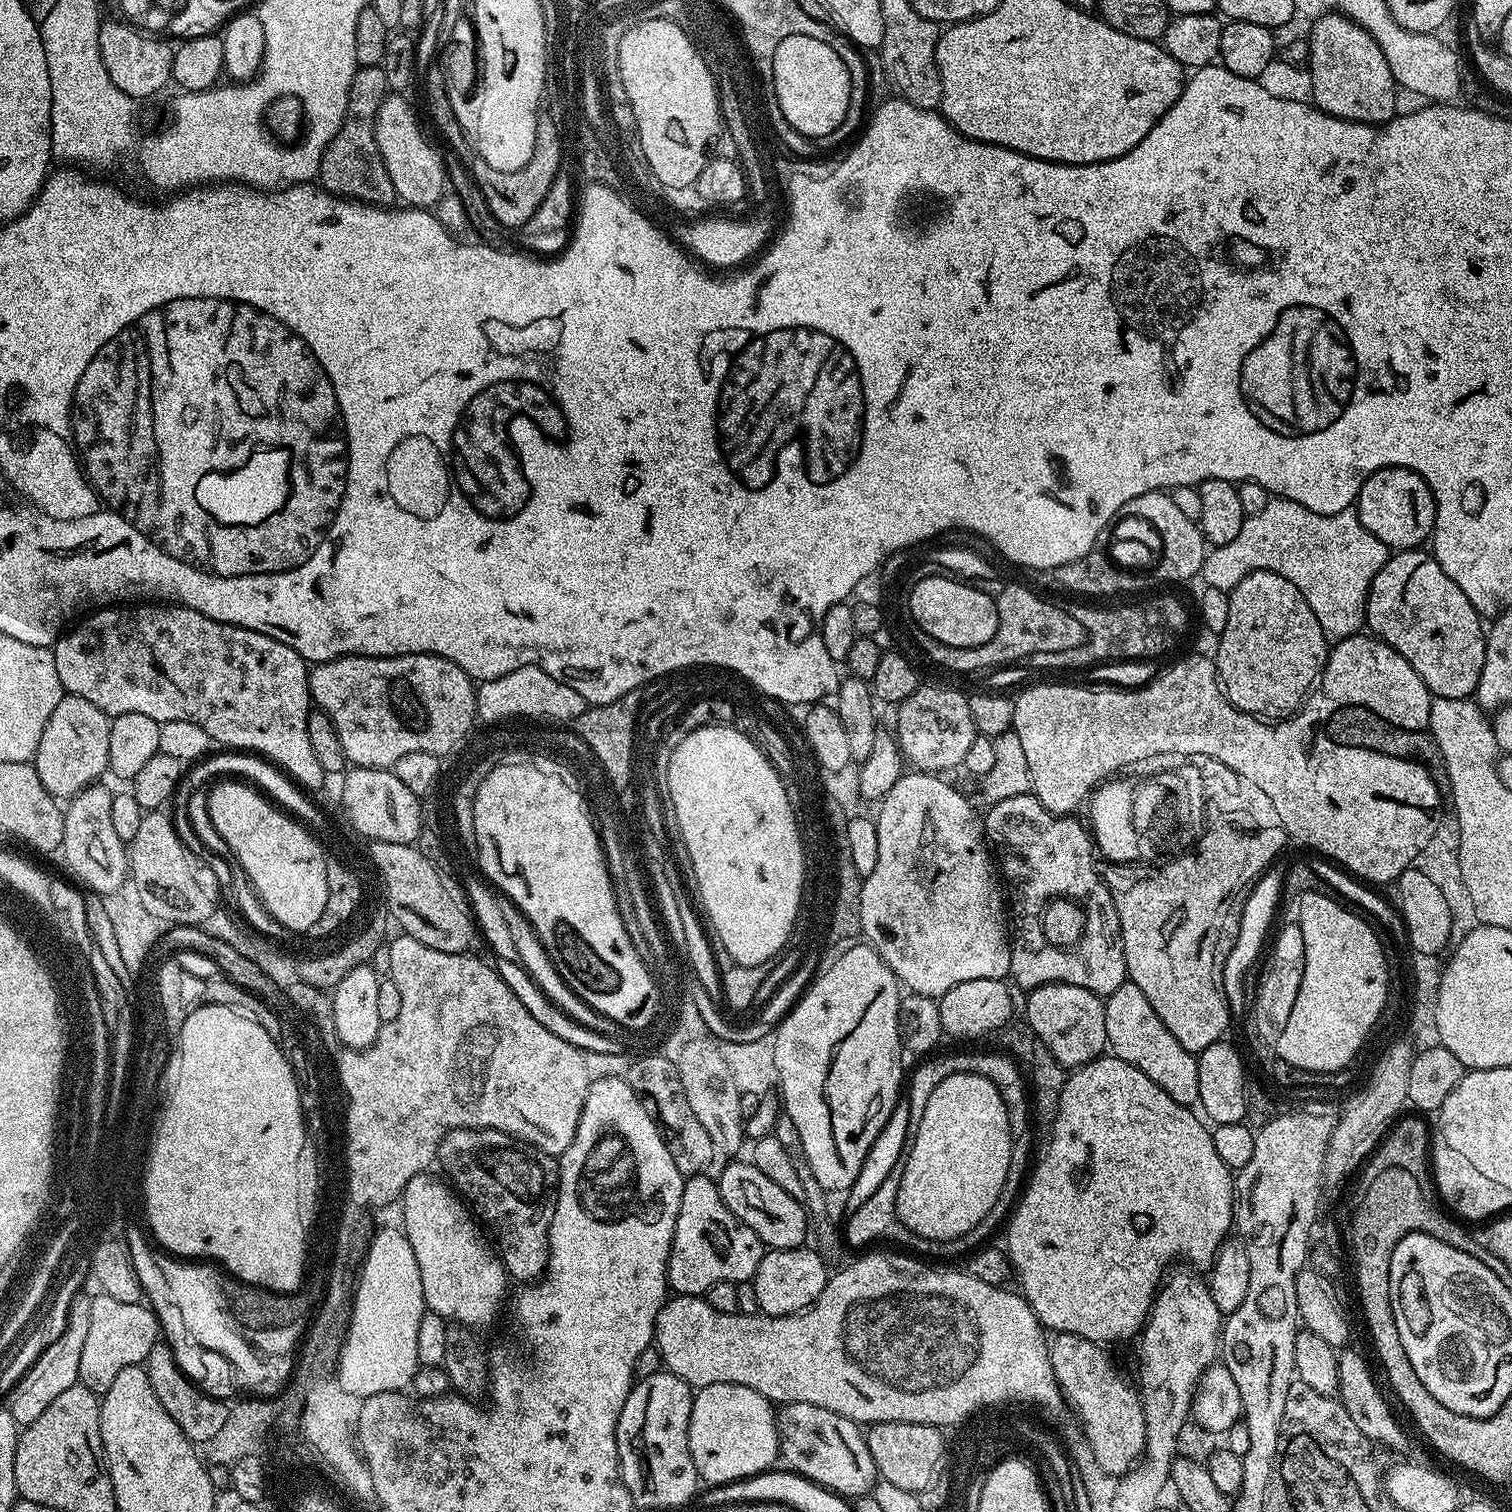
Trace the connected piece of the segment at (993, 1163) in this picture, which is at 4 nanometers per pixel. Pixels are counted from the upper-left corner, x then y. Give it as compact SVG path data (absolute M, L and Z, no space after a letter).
M955 1072L950 1074L950 1078L942 1078L938 1086L934 1086L934 1094L926 1098L922 1118L915 1121L914 1135L906 1148L906 1155L902 1160L900 1168L900 1185L896 1195L896 1217L905 1224L917 1237L928 1240L956 1240L959 1236L964 1236L967 1232L972 1232L988 1215L992 1212L992 1207L1000 1200L1000 1195L1004 1192L1004 1187L1008 1184L1008 1176L1013 1175L1012 1170L1012 1146L1014 1143L1014 1129L1010 1126L1010 1118L1006 1110L1006 1102L1002 1102L1002 1094L998 1094L998 1086L990 1078L986 1078L983 1072Z

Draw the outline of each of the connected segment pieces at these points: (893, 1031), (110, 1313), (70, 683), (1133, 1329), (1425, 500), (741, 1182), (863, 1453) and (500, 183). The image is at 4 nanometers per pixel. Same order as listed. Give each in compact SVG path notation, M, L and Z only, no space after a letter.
M864 942L859 943L854 945L853 948L846 949L828 969L825 970L824 968L812 980L807 987L807 991L797 1000L789 1014L781 1020L775 1029L777 1042L774 1045L774 1066L777 1067L778 1096L782 1101L783 1111L790 1118L794 1118L794 1126L798 1126L798 1134L802 1137L802 1150L806 1154L806 1162L810 1162L811 1169L814 1170L814 1175L818 1178L819 1185L823 1186L826 1191L847 1192L858 1176L862 1162L866 1159L867 1151L874 1145L874 1140L878 1138L879 1132L886 1126L891 1112L902 1099L902 1085L906 1080L906 1068L904 1072L906 1049L900 1038L900 1023L898 1022L902 985L890 970L890 966L886 966L886 962L871 946Z
M103 1294L93 1295L90 1306L90 1331L86 1333L86 1346L82 1350L82 1362L78 1366L79 1383L85 1384L90 1391L97 1394L110 1390L114 1378L118 1378L119 1372L126 1370L126 1366L143 1365L161 1336L160 1323L156 1321L156 1315L152 1313L151 1307L143 1303L118 1302L115 1298Z
M124 606L121 608L124 609L121 610L120 616L118 613L112 612L116 610L93 611L87 617L89 620L85 624L78 625L73 632L71 630L65 631L56 641L52 653L54 654L54 662L58 666L58 678L67 695L86 698L86 702L98 706L98 710L102 710L110 718L122 714L146 714L149 718L161 722L165 720L198 722L198 726L202 726L202 730L206 730L206 734L210 734L210 738L217 745L225 744L228 747L225 749L228 750L251 750L273 765L279 766L297 785L303 786L305 789L323 786L326 773L322 770L322 766L318 763L318 758L310 746L310 730L308 729L308 713L310 705L313 703L312 693L308 690L310 668L297 652L290 650L290 646L286 646L266 634L255 632L249 628L240 628L237 624L220 624L216 620L211 620L206 614L198 614L189 608L179 606Z
M1111 1054L1102 1055L1089 1064L1083 1064L1065 1079L1062 1098L1050 1124L1052 1141L1049 1142L1044 1157L1037 1162L1036 1173L1029 1178L1028 1185L1024 1188L1024 1197L1021 1198L1020 1205L1008 1224L1008 1246L1006 1245L1014 1280L1016 1278L1020 1283L1019 1295L1023 1296L1049 1333L1078 1334L1101 1346L1109 1346L1108 1344L1114 1343L1115 1340L1128 1340L1132 1335L1133 1339L1150 1319L1156 1293L1162 1284L1160 1271L1163 1270L1164 1264L1170 1263L1171 1260L1180 1260L1176 1262L1197 1264L1192 1266L1207 1269L1215 1260L1216 1251L1229 1239L1236 1214L1234 1172L1226 1166L1226 1162L1222 1162L1218 1150L1214 1150L1214 1138L1209 1125L1199 1115L1196 1117L1192 1111L1189 1105L1174 1102L1174 1098L1170 1098L1170 1094L1166 1094L1162 1086L1150 1082L1150 1078L1142 1074L1142 1070L1130 1066L1130 1062L1122 1062L1122 1058Z
M1383 468L1364 479L1364 485L1359 496L1356 497L1354 511L1360 516L1362 526L1370 530L1383 544L1392 550L1416 550L1420 544L1433 535L1436 526L1436 499L1432 496L1430 486L1417 472L1409 468Z
M747 1159L736 1160L728 1164L718 1175L720 1197L722 1202L737 1216L742 1223L750 1226L754 1234L769 1249L798 1248L808 1239L809 1214L806 1213L803 1203L795 1200L782 1186L777 1186L758 1170Z
M808 1408L806 1414L809 1416L807 1475L844 1498L869 1495L878 1473L874 1458L870 1458L865 1429L850 1418L842 1418L842 1414L834 1414L834 1410Z
M546 120L541 125L536 125L534 154L530 156L530 162L522 166L522 170L494 170L494 166L484 163L483 160L473 159L470 164L470 176L476 187L482 190L487 215L491 219L493 216L504 228L523 229L524 224L530 221L531 216L542 205L550 186L554 185L555 176L562 169L564 158L566 159L565 141L554 136L554 130Z

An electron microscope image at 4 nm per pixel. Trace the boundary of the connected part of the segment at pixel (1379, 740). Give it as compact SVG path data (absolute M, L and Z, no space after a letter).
M1358 706L1339 708L1337 712L1330 714L1326 721L1327 728L1327 739L1336 744L1347 748L1372 748L1375 752L1381 752L1399 760L1415 760L1417 764L1428 770L1441 797L1451 797L1452 787L1450 786L1450 774L1446 774L1446 758L1442 758L1442 750L1438 750L1438 742L1434 742L1431 732L1406 730L1402 726L1394 726L1386 722L1386 718L1371 712L1369 708Z

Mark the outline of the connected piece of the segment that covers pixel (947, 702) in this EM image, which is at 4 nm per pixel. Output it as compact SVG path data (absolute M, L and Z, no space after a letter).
M927 684L916 688L914 694L910 694L910 698L903 700L895 709L894 739L900 745L905 761L913 769L929 774L948 774L944 772L963 765L966 750L970 750L970 742L976 740L978 733L965 693Z

